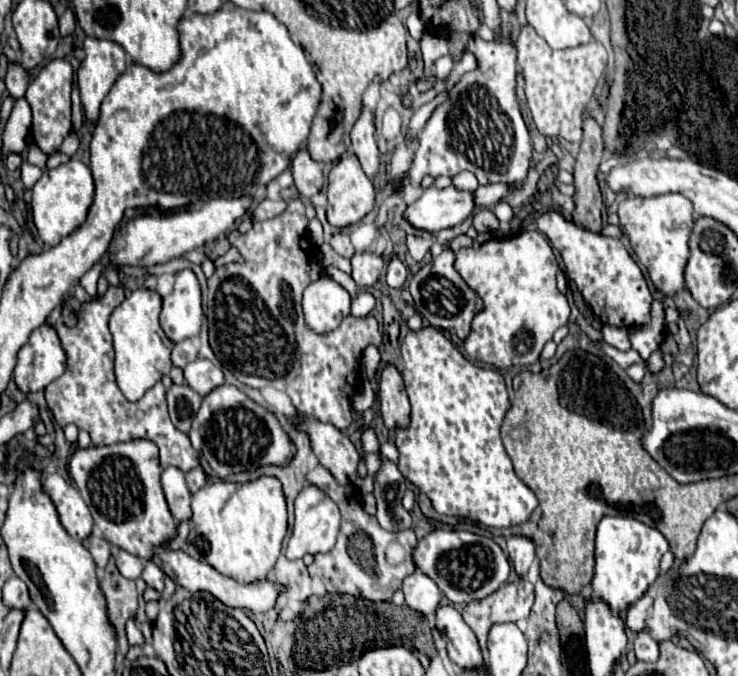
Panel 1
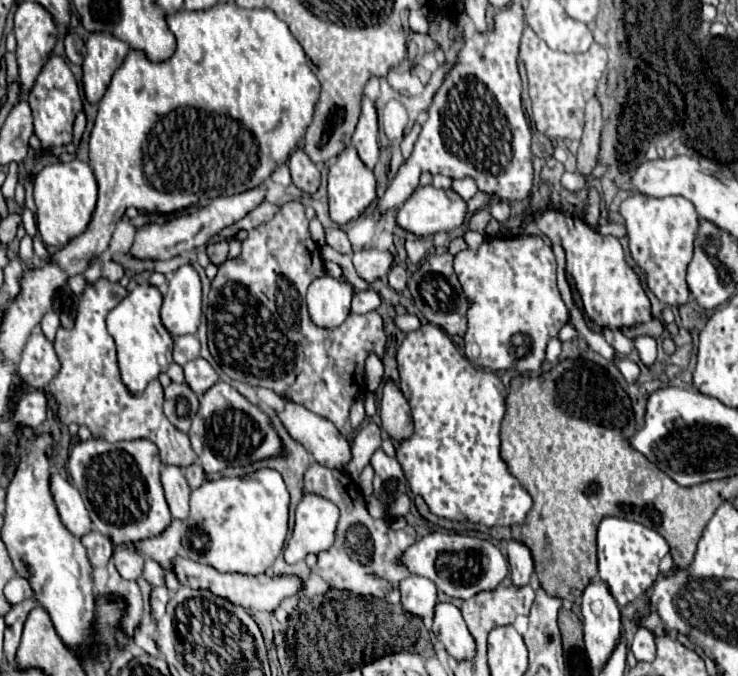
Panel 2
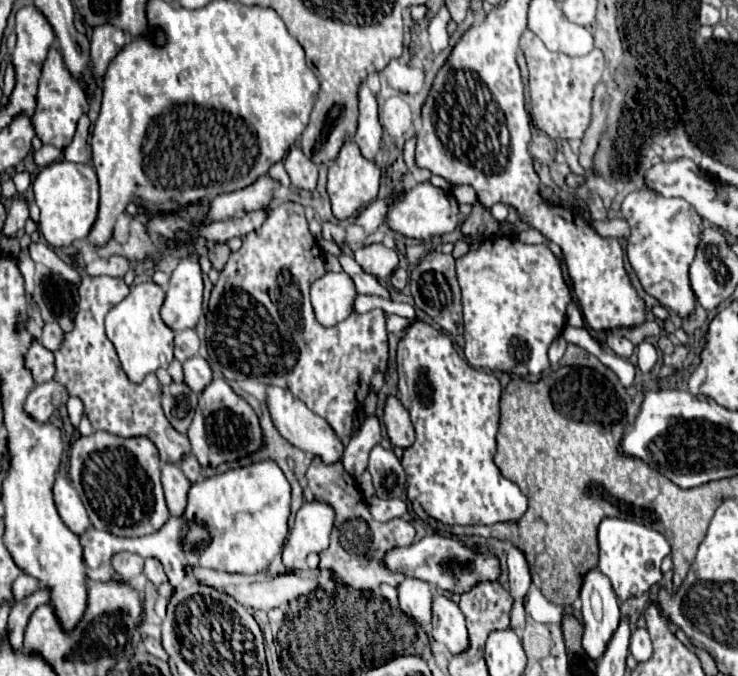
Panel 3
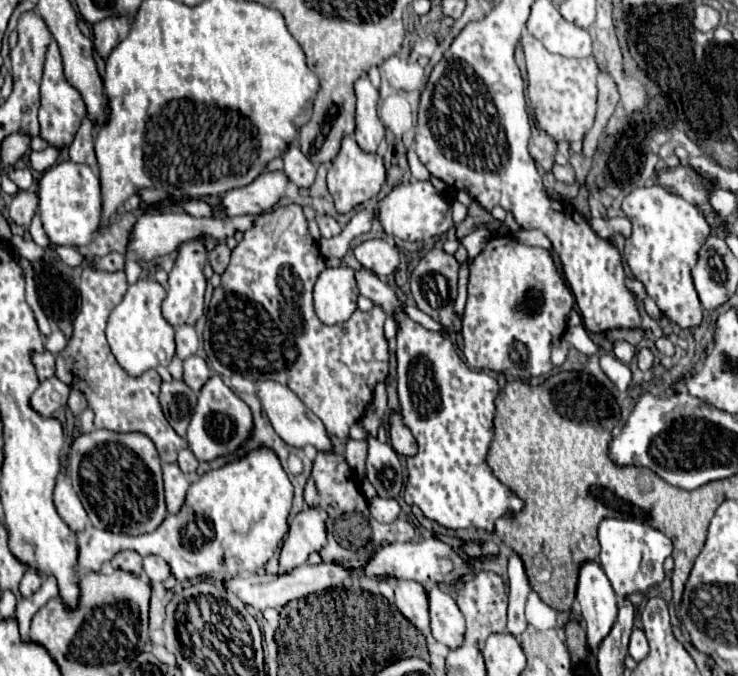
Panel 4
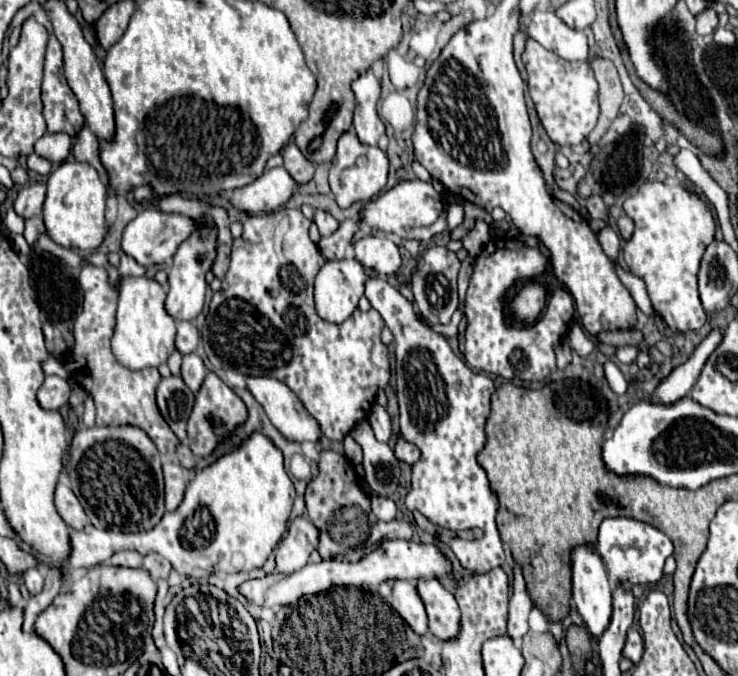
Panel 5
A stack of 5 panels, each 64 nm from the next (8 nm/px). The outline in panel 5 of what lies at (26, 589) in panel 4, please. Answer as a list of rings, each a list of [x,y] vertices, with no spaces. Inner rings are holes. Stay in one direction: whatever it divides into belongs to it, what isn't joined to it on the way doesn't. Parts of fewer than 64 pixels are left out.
[[[30,568],[28,572],[24,572],[24,584],[30,596],[36,596],[44,588],[44,576],[38,572],[38,568]]]

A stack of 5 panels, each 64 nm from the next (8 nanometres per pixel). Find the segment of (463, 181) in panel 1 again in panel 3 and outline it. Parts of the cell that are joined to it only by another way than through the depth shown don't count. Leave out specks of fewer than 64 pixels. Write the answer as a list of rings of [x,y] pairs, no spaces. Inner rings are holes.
[[[468,184],[454,186],[454,188],[452,188],[452,194],[456,196],[456,200],[458,200],[460,204],[474,204],[474,202],[478,200],[476,190],[474,190],[474,188],[468,188]]]

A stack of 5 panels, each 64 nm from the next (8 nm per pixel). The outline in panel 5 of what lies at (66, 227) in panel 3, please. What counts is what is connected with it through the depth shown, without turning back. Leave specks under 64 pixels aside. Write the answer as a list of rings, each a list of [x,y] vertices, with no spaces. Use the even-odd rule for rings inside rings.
[[[62,162],[46,178],[46,200],[42,206],[44,226],[48,236],[64,248],[94,250],[102,244],[106,236],[106,200],[108,188],[102,184],[98,172],[84,162]]]

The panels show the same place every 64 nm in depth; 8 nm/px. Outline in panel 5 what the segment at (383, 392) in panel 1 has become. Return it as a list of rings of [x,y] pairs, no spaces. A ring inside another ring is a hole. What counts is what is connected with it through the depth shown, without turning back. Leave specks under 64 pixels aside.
[[[398,436],[398,438],[396,438],[394,452],[396,452],[396,458],[404,460],[406,464],[414,464],[414,462],[420,458],[420,450],[418,450],[418,448],[416,448],[412,442],[404,440],[402,436]]]

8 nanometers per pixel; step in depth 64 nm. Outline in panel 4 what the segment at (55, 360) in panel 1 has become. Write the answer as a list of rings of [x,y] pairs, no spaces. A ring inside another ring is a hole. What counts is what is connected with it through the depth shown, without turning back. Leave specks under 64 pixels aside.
[[[32,352],[32,364],[36,368],[36,376],[40,382],[54,376],[54,354],[50,352]]]

